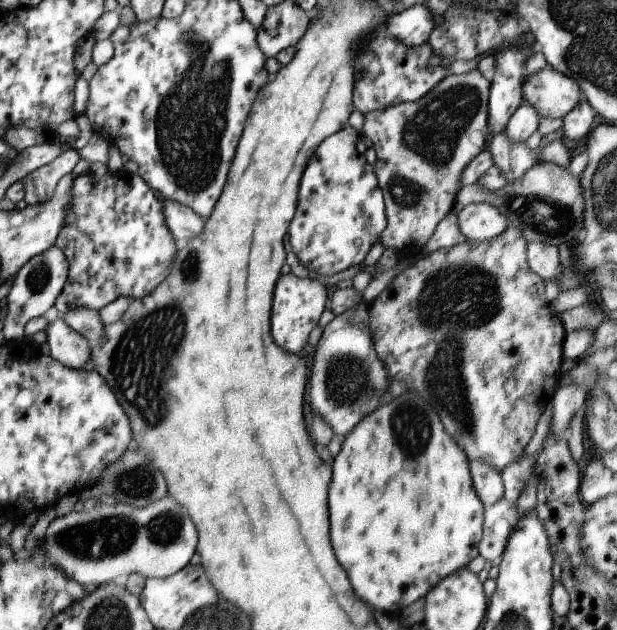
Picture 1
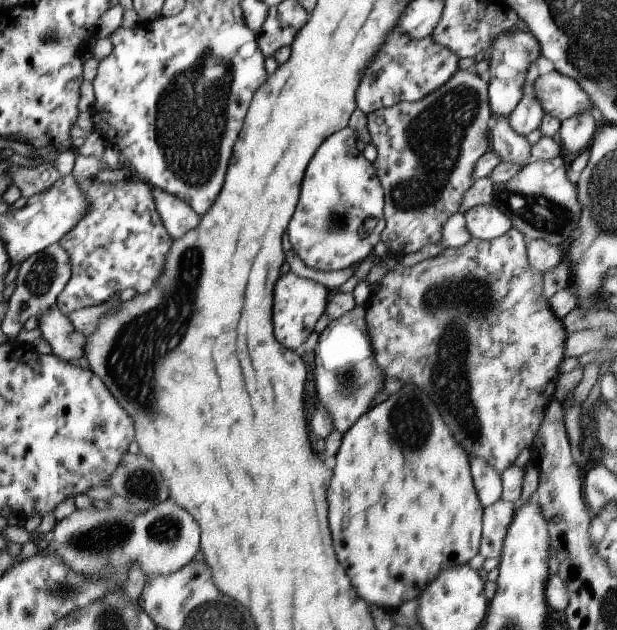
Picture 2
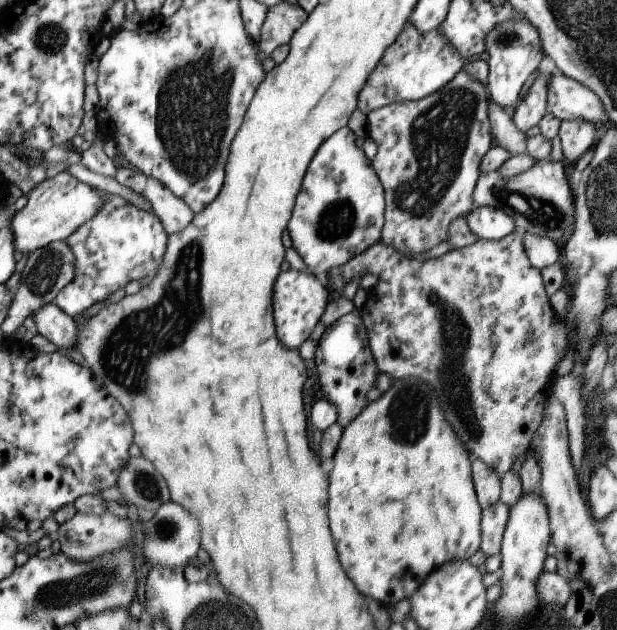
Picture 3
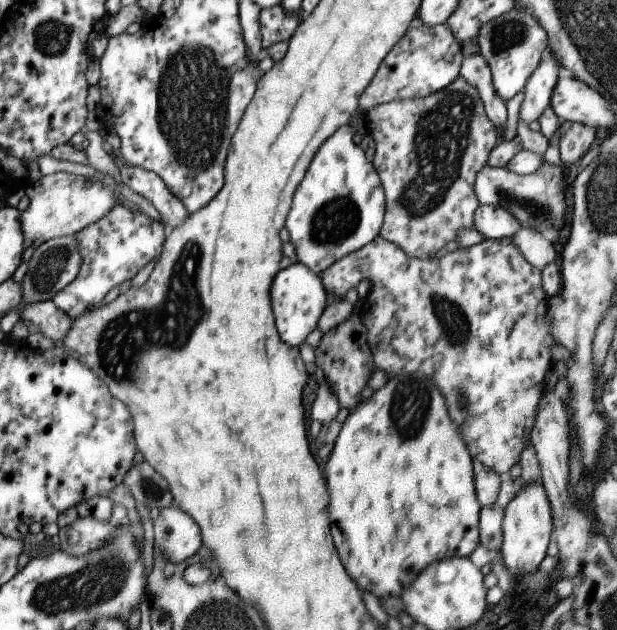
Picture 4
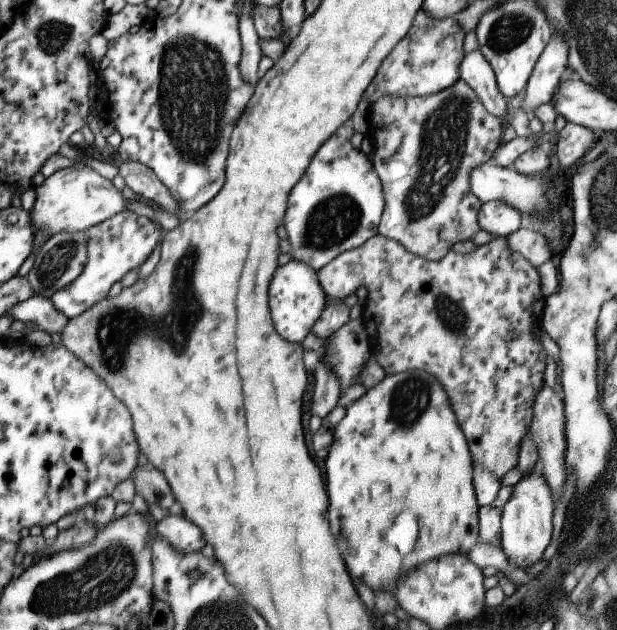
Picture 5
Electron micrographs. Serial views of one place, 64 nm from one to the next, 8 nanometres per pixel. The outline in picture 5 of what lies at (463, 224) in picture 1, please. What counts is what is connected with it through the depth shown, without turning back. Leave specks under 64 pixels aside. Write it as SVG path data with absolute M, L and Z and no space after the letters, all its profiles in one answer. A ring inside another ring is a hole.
M489 202L481 204L477 212L477 224L481 230L489 232L493 238L509 238L523 226L523 218L517 210L507 206L505 202Z

